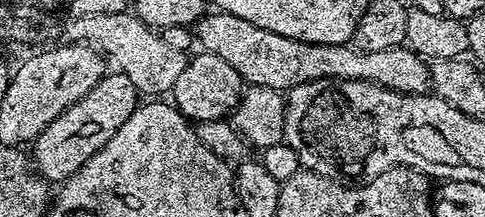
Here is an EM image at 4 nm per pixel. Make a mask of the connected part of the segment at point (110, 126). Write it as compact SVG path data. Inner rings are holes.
M118 71L108 72L99 80L97 87L93 87L93 91L57 115L57 119L53 119L53 123L49 123L49 127L35 137L29 149L35 172L48 183L66 181L89 159L93 159L93 155L97 155L97 151L101 151L113 135L117 135L121 123L125 123L125 119L129 119L140 104L141 95L137 87L133 87L129 75Z

